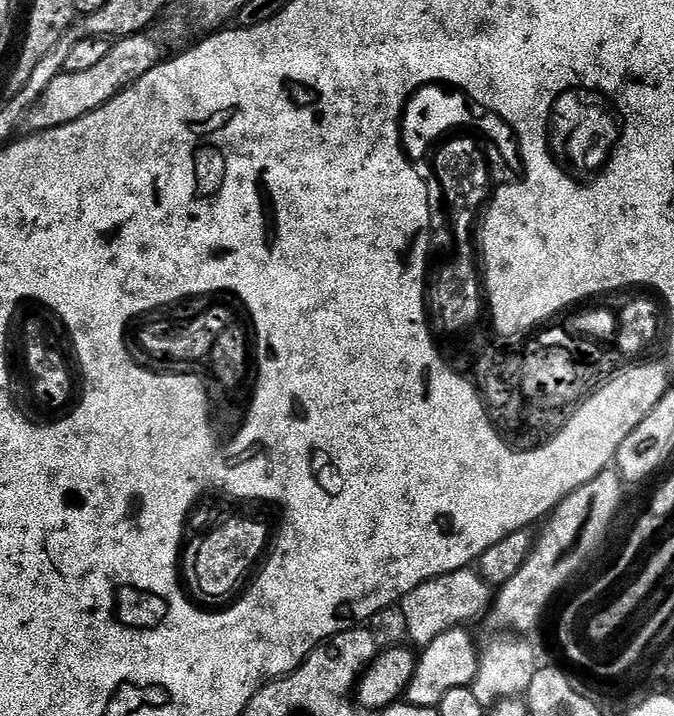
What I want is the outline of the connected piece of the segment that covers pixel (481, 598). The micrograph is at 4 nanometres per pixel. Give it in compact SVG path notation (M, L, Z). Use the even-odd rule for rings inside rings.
M467 568L462 571L452 571L450 574L436 576L430 582L415 587L410 594L404 596L400 607L406 617L409 641L424 647L450 629L467 624L483 613L489 611L494 594L491 585L481 579L479 573Z

